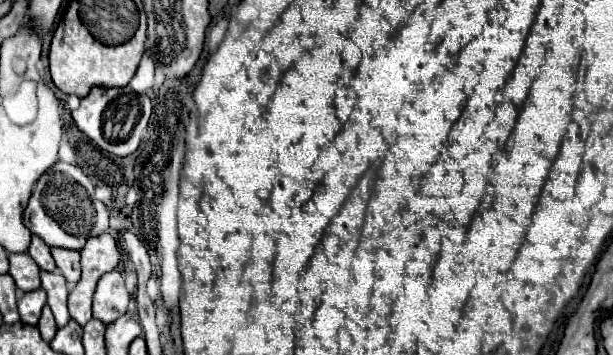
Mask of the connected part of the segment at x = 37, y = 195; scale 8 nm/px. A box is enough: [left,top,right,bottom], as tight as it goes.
[25,161,109,249]

